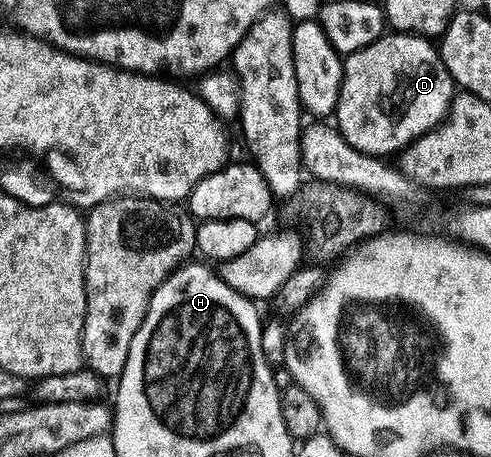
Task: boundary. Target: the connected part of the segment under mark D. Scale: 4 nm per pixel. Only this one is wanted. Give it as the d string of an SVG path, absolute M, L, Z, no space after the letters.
M393 31L348 54L343 64L345 74L335 110L335 125L343 140L361 153L396 154L424 133L437 128L449 115L449 105L455 96L455 82L443 63L438 46L428 37Z

